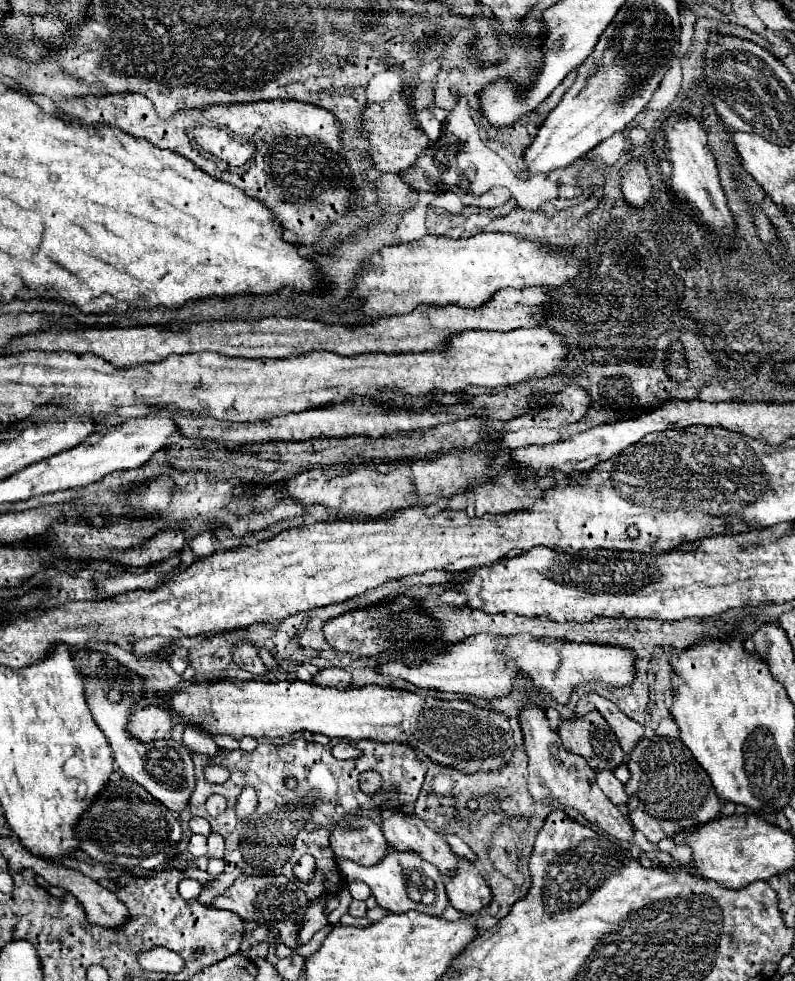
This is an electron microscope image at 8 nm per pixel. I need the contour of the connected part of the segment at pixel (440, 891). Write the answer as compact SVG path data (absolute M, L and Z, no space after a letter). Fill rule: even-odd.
M391 849L389 855L387 855L379 865L373 865L373 867L363 867L363 865L357 865L357 863L353 863L353 861L349 861L349 859L337 859L337 863L339 863L341 873L345 875L345 879L347 879L349 883L355 881L355 879L365 881L365 883L371 887L371 893L373 893L373 897L377 899L377 905L383 907L383 909L387 909L387 911L391 911L391 913L407 913L407 911L415 909L415 911L425 913L425 915L437 915L437 917L441 917L443 911L445 911L445 907L449 905L447 895L445 895L445 885L443 885L443 879L441 879L441 875L439 875L437 867L433 867L433 865L427 863L427 861L423 861L417 853L409 853L409 851L407 851L407 853L399 853L399 851ZM413 873L419 873L421 877L431 879L431 883L433 883L433 893L435 893L435 903L423 905L423 903L417 903L417 901L413 901L413 899L409 897L409 893L407 893L407 881L409 881L409 877L411 877Z

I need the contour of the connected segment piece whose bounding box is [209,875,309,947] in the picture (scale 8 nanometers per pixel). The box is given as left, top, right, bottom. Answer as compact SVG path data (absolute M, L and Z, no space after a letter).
M269 875L269 877L239 877L223 895L215 897L209 907L213 909L227 909L237 913L239 917L243 917L249 923L255 925L263 925L263 927L277 927L281 941L287 947L295 947L297 943L297 927L295 927L295 919L303 919L309 901L305 897L305 893L287 877L283 875Z

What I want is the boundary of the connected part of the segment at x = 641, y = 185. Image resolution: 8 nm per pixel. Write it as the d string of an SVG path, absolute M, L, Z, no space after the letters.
M631 159L621 167L621 193L625 203L633 209L643 209L649 201L653 201L649 173L639 159Z

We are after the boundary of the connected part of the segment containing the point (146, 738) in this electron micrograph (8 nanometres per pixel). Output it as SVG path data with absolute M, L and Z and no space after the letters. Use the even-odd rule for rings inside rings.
M153 703L131 715L127 723L127 733L141 743L165 739L165 735L171 729L173 729L173 715L169 715L165 707L157 707Z

